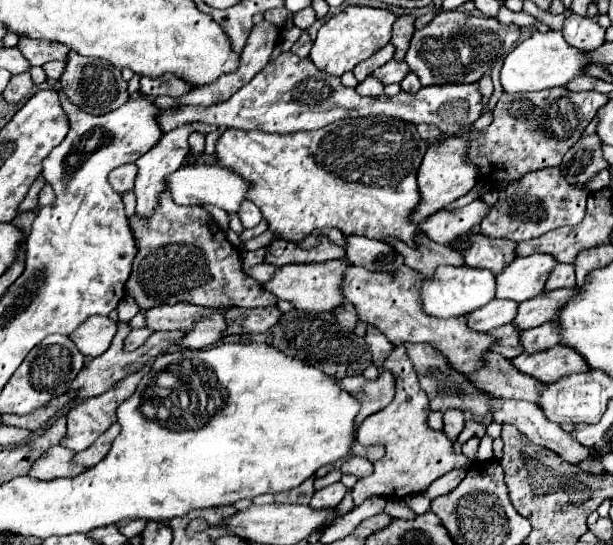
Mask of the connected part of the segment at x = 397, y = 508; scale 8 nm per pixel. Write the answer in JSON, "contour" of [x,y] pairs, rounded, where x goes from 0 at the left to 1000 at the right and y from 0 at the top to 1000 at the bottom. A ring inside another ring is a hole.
{"contour":[[[633,917],[630,932],[626,932],[630,943],[643,943],[643,950],[659,950],[659,954],[675,954],[679,943],[662,928],[659,917]]]}

